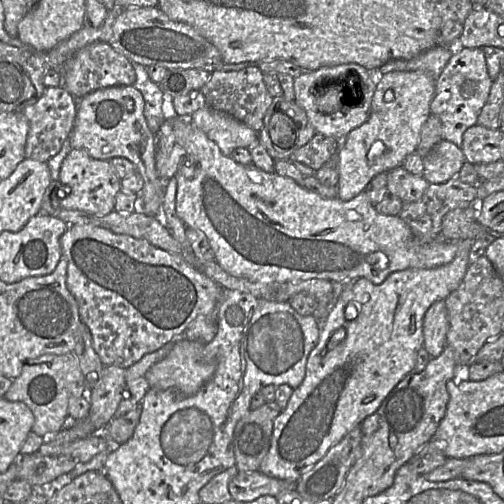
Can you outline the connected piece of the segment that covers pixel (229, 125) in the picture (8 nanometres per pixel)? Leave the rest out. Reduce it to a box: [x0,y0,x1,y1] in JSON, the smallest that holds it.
[190,107,259,156]

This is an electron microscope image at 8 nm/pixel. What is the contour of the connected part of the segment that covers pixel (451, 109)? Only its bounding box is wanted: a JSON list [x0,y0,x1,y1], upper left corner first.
[430,47,493,148]

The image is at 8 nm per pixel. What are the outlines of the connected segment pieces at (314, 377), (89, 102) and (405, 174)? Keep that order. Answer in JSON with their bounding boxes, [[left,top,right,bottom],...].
[[260,239,475,483],[69,86,166,217],[386,165,428,203]]

